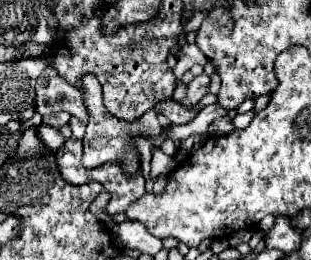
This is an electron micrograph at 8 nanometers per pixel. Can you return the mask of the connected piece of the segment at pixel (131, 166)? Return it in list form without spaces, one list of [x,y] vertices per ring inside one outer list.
[[[84,74],[80,78],[80,86],[82,86],[82,96],[84,96],[84,106],[88,110],[88,126],[86,126],[86,134],[82,138],[84,142],[84,158],[82,164],[92,168],[92,166],[100,166],[108,160],[114,160],[118,156],[126,158],[126,166],[124,172],[126,174],[134,174],[138,170],[138,150],[134,148],[134,136],[146,136],[150,142],[154,142],[160,132],[162,132],[162,124],[158,120],[156,110],[148,110],[146,114],[142,114],[142,118],[134,120],[134,122],[122,122],[120,118],[114,118],[102,104],[102,86],[100,82],[94,78],[94,74]]]

